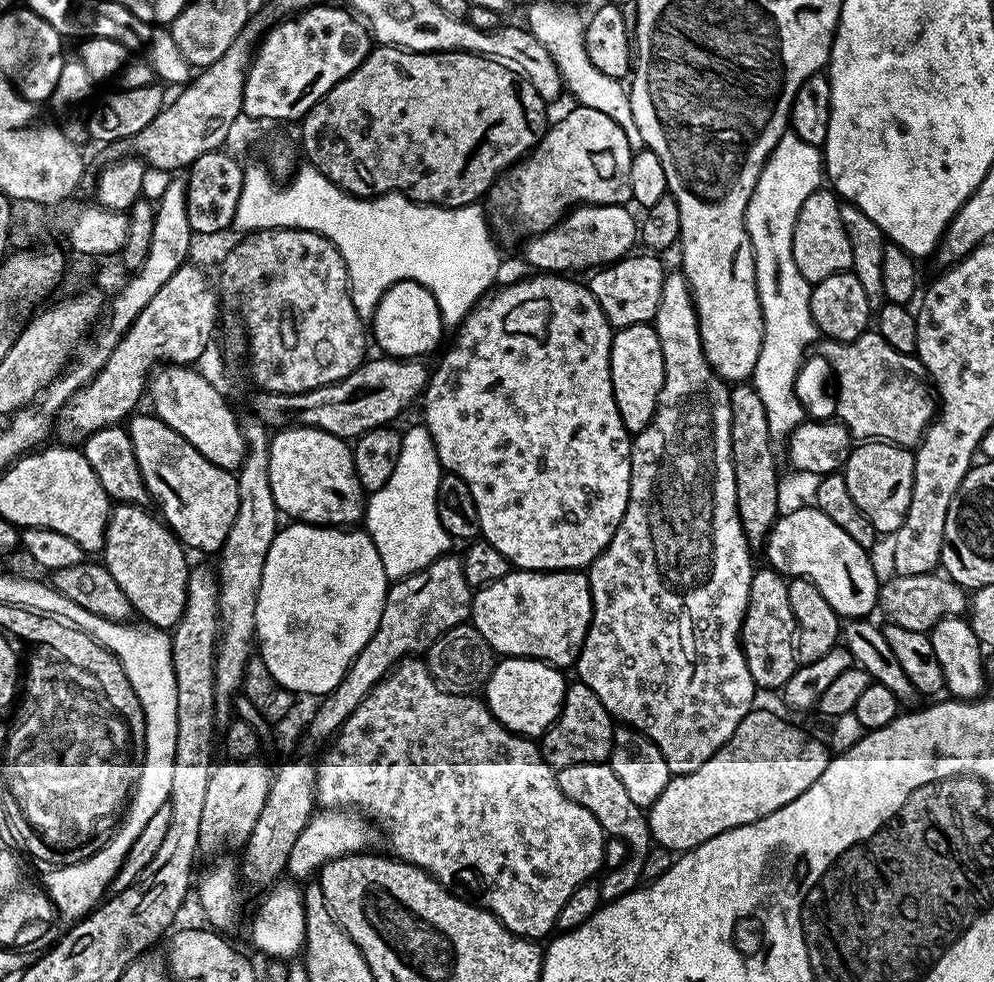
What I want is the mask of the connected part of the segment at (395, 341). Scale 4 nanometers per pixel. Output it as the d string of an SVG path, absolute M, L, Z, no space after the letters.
M403 280L394 286L390 286L382 294L380 300L375 301L372 312L372 324L370 320L370 336L376 339L376 344L383 355L393 358L424 358L427 352L432 352L440 344L440 335L446 331L444 319L440 317L438 302L426 286L422 286L413 280Z

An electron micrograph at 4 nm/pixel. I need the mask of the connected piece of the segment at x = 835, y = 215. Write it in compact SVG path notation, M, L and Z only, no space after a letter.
M821 186L816 189L806 202L802 202L802 210L798 210L798 218L794 222L794 242L792 253L794 262L798 262L798 270L802 278L806 278L809 284L822 282L822 278L830 278L830 274L849 271L852 267L852 255L850 254L850 238L846 238L846 230L842 226L842 214L840 213L841 201L835 192Z

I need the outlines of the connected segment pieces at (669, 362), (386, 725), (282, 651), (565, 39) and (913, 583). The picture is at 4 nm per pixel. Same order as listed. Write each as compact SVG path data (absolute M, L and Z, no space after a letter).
M669 271L662 282L662 302L658 302L658 310L656 311L656 319L654 327L658 334L658 342L662 342L662 358L664 359L664 385L660 391L660 397L656 403L656 413L651 422L646 426L646 430L635 433L632 441L632 485L630 486L630 494L628 495L628 505L626 506L626 514L622 518L622 522L618 526L618 530L614 534L611 542L604 547L604 553L596 559L587 569L586 575L588 585L590 586L590 594L592 595L592 621L588 627L588 633L584 639L584 644L580 647L580 657L574 665L574 672L577 672L579 683L590 686L590 690L594 690L594 694L598 694L598 698L602 702L602 706L606 706L606 710L621 725L635 728L648 739L653 740L658 746L658 750L662 750L662 754L668 763L669 773L681 776L682 774L690 774L690 770L698 770L698 766L702 766L702 762L706 762L706 758L710 758L719 748L734 734L734 730L738 730L738 722L742 722L742 718L746 718L746 714L752 711L757 703L756 695L758 689L754 678L750 678L750 670L748 663L744 657L744 651L740 645L740 627L744 621L746 614L746 606L748 605L748 591L750 590L750 582L754 571L754 563L752 564L753 549L748 547L748 539L742 530L742 522L738 518L738 506L736 505L736 483L734 482L734 466L732 465L732 451L730 450L730 398L728 397L730 388L718 373L712 369L710 362L706 362L706 354L702 350L702 338L700 337L700 319L696 316L696 307L692 301L692 292L688 289L688 283L684 281L683 271Z
M423 659L401 660L380 683L373 686L368 697L356 707L354 714L346 718L346 722L336 733L331 744L332 749L316 764L317 805L324 810L355 810L371 818L377 825L380 823L388 835L388 844L392 847L391 855L395 859L404 860L407 864L413 864L416 868L423 868L429 876L436 877L441 884L452 886L455 880L460 880L464 888L473 884L477 894L480 895L479 903L489 912L493 912L502 922L502 926L506 926L506 930L510 930L516 936L523 936L526 940L543 941L556 928L558 910L566 906L566 898L570 898L570 894L574 894L578 886L589 883L595 877L592 875L605 867L604 827L600 825L598 818L594 818L594 814L590 814L590 810L578 806L578 802L571 800L560 789L556 781L557 769L552 768L544 760L539 743L535 739L519 736L517 732L511 732L506 726L502 726L483 699L475 695L459 696L442 691L432 680L427 663Z
M303 522L289 525L277 531L262 566L254 640L258 654L266 662L266 670L274 674L282 687L289 688L293 694L309 692L315 698L323 698L342 682L352 660L370 642L374 630L378 630L390 581L367 531Z
M536 4L528 12L527 27L532 32L534 38L546 48L550 58L560 71L560 79L563 87L572 91L572 96L576 99L577 105L589 108L590 110L602 110L606 118L610 118L626 134L626 142L630 142L633 150L644 148L644 139L634 122L634 110L632 109L632 97L629 89L621 81L610 78L598 70L586 58L586 46L584 45L584 25L585 21L580 20L576 12L571 12L568 8L555 8L552 4Z
M927 572L926 574L910 574L901 576L892 574L880 585L879 611L888 615L887 619L898 626L906 626L906 630L918 630L931 633L932 627L947 616L964 616L970 608L970 596L965 589L947 575Z

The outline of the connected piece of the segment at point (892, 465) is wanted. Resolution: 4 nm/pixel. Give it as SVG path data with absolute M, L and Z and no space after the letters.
M887 440L860 442L853 447L848 461L842 469L846 478L846 487L854 497L858 510L870 518L877 533L895 534L910 510L910 498L914 490L915 455L907 447L889 444Z

